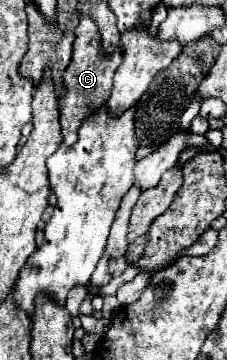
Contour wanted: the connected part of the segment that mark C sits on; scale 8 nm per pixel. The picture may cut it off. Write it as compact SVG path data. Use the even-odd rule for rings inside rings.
M81 16L79 24L75 28L73 56L63 74L65 84L63 84L63 94L59 100L65 146L73 146L73 142L77 142L77 130L79 130L81 122L85 120L85 116L91 114L91 110L99 108L109 98L111 88L113 88L113 74L123 60L121 48L115 48L115 54L111 54L111 58L103 58L103 50L99 50L99 38L101 38L101 34L99 34L95 22L91 22L91 18L87 18L87 16Z

